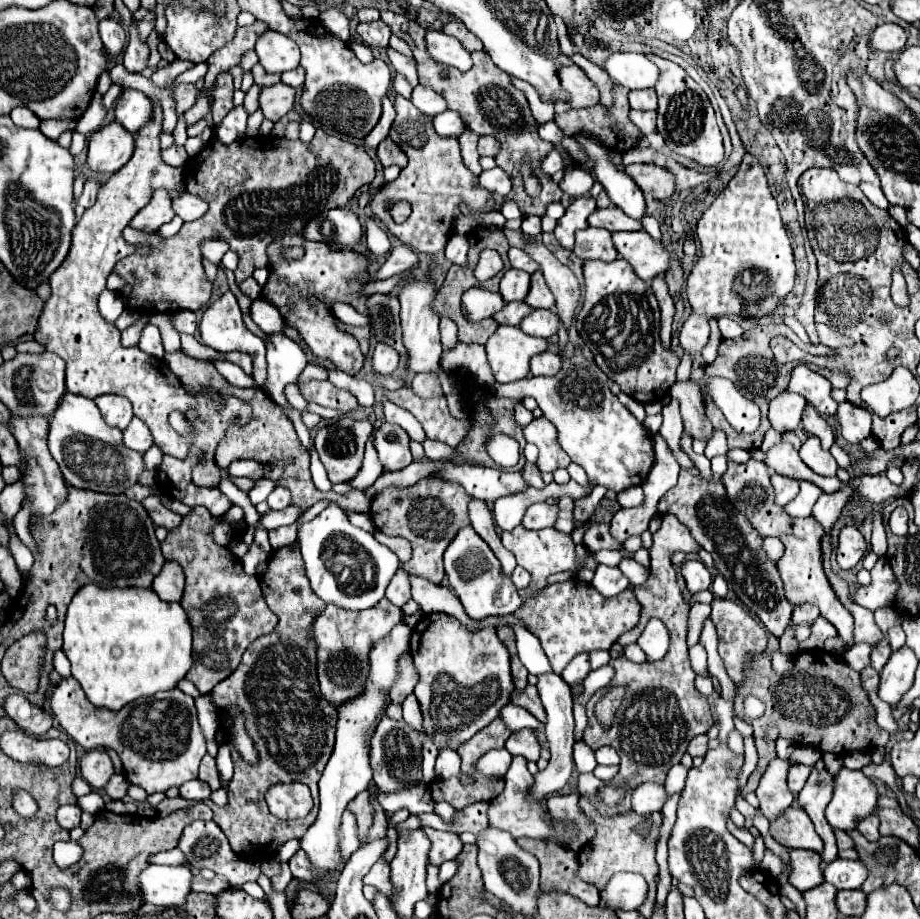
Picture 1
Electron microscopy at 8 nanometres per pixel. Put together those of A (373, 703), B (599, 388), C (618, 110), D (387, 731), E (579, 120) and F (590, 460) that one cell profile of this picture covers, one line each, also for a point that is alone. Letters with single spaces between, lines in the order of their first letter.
A
B F
C E
D

